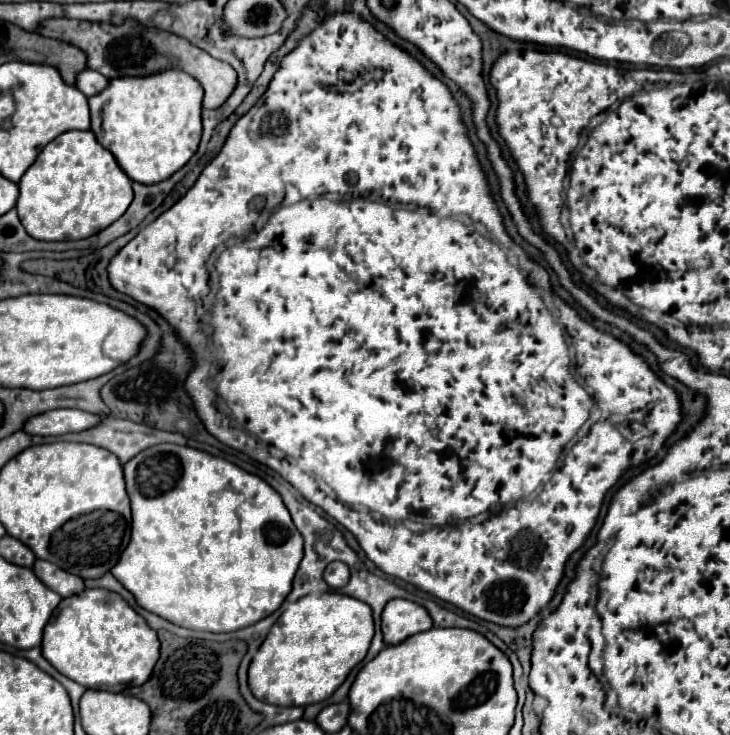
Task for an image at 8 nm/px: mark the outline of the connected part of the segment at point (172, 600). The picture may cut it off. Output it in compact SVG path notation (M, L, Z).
M158 444L130 458L124 480L132 504L132 536L110 572L144 610L172 624L206 632L234 632L278 610L292 588L304 544L270 484L224 458L176 444Z

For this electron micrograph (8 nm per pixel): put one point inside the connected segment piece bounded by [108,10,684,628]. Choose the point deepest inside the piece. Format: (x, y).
(359, 321)

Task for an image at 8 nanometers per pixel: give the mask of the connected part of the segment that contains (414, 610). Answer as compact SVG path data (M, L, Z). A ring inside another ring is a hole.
M390 600L382 612L384 644L400 644L406 638L430 630L432 618L426 608L410 600Z

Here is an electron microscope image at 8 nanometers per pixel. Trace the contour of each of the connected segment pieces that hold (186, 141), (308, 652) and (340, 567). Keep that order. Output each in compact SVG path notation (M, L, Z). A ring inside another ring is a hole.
M166 68L152 76L124 76L88 98L92 132L114 154L120 168L140 184L156 184L180 170L196 152L202 134L202 86L184 70Z
M340 592L308 594L288 606L288 610L272 624L266 640L254 654L252 664L248 668L250 692L258 700L274 706L310 706L322 702L330 698L336 688L346 680L350 670L364 660L372 636L374 620L368 604Z
M330 562L324 570L324 580L330 588L338 590L338 588L344 588L350 580L350 570L344 562Z

